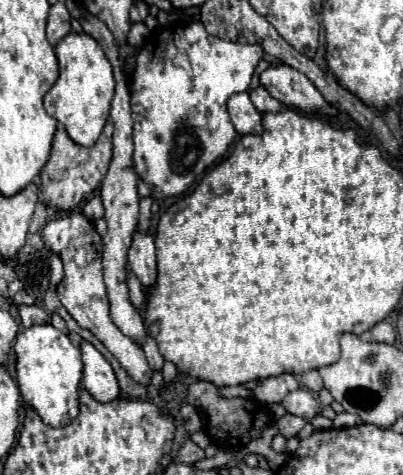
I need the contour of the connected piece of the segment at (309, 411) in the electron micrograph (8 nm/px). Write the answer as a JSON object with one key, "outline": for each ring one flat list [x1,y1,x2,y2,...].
{"outline":[[300,389,300,391,292,391,286,395,284,399,284,409,292,415,298,415,306,421,310,421,314,415,318,415,320,407,318,407,318,401,312,397,310,391,306,389]]}

